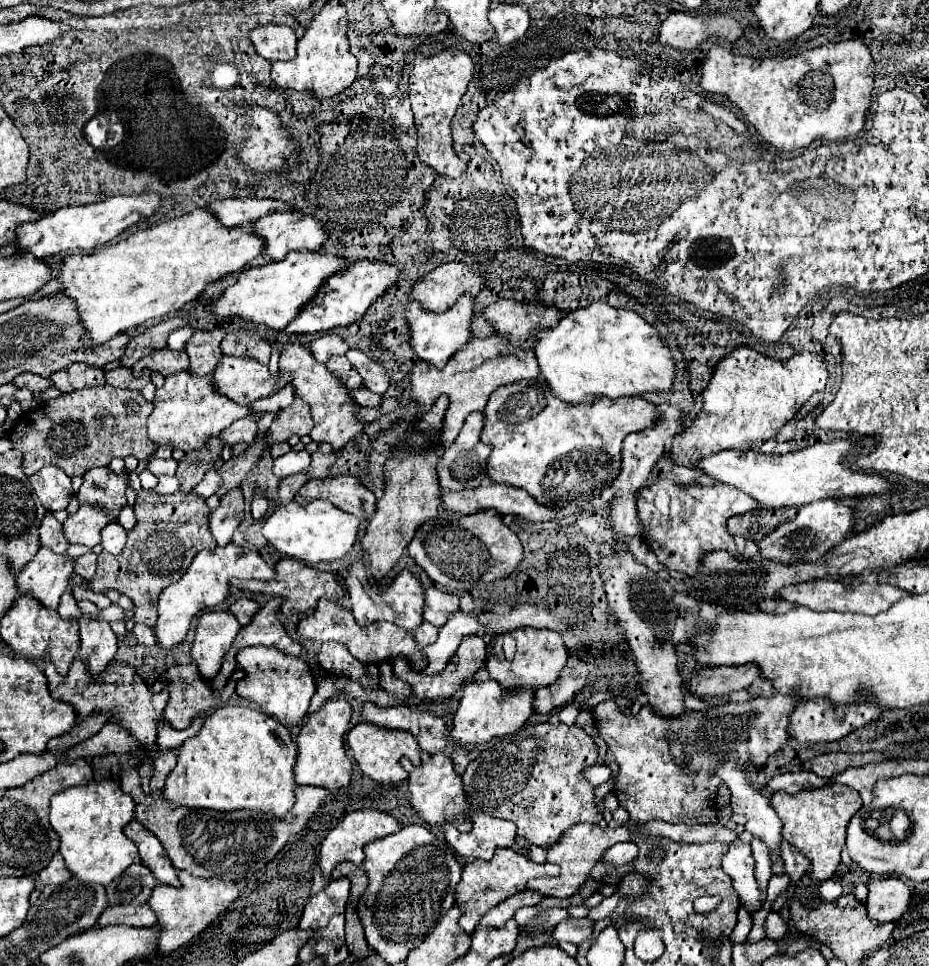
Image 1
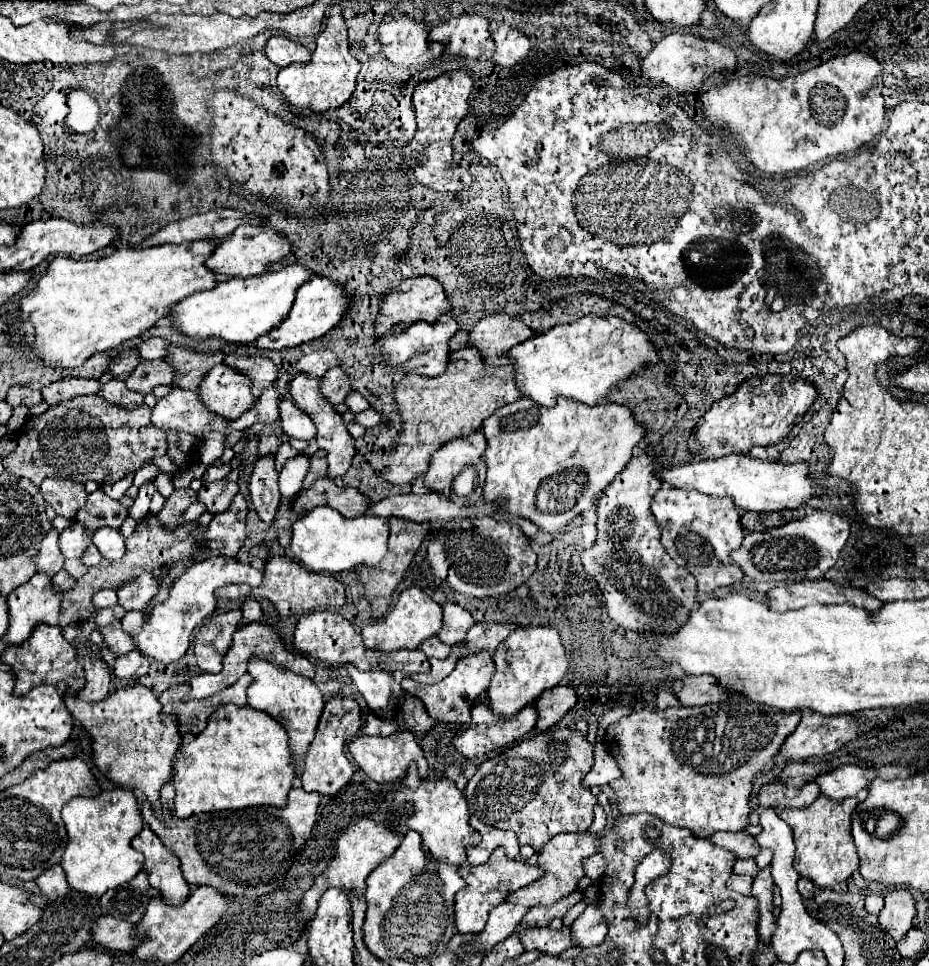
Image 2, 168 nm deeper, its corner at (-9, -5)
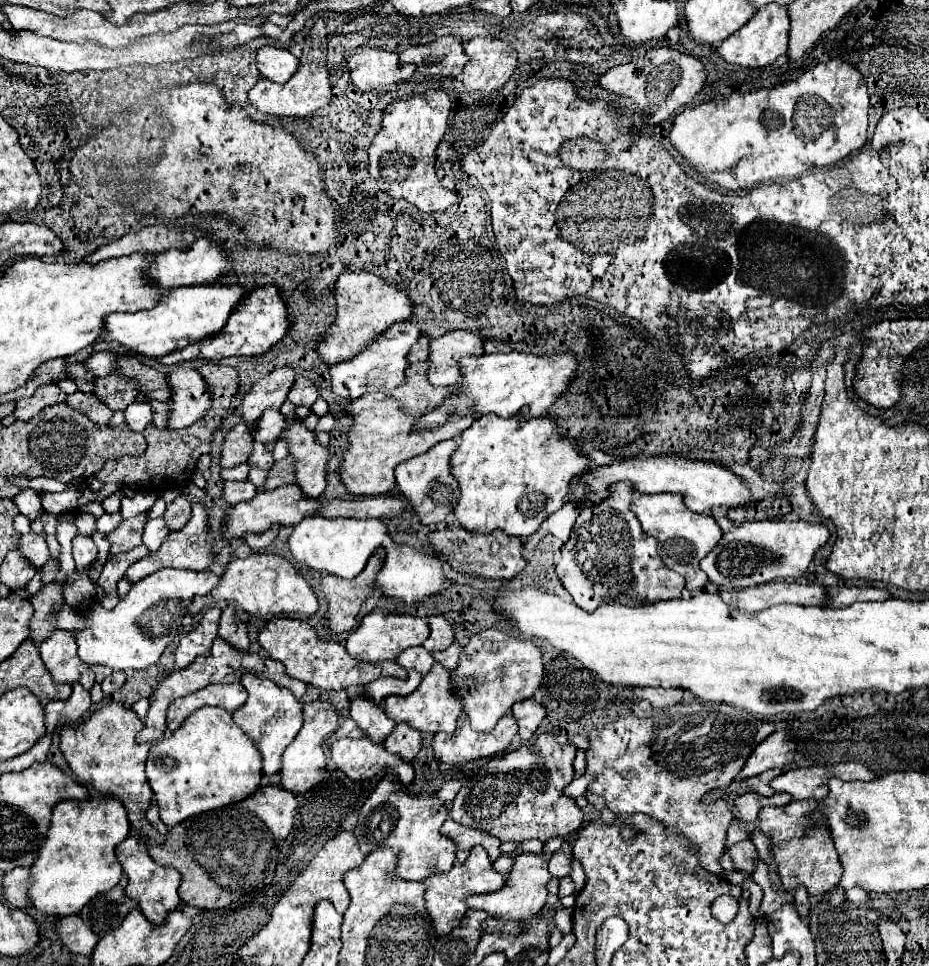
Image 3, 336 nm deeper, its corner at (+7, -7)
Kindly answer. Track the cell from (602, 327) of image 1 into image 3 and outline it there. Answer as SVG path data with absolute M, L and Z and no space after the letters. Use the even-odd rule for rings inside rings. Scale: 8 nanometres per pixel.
M494 353L494 355L480 355L480 357L464 357L460 361L460 383L456 385L458 393L452 393L446 397L446 401L442 401L432 413L426 413L424 417L420 417L414 425L416 431L430 431L436 427L442 427L448 417L460 415L460 417L482 417L488 413L500 415L500 417L540 417L546 413L546 409L558 399L558 395L568 387L570 379L576 375L576 361L572 357L572 353L562 353L562 355L552 355L548 359L542 357L534 357L534 355L526 355L526 353ZM522 409L528 409L528 413L522 413Z

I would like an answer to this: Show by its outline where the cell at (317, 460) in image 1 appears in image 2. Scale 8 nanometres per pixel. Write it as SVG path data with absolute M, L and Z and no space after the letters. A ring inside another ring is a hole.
M316 451L312 455L312 465L310 465L310 471L308 471L306 479L304 479L304 489L308 489L320 477L328 477L328 457L326 457L326 451Z

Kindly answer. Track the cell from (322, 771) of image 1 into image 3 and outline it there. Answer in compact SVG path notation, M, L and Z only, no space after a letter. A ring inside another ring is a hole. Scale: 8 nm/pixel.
M320 701L304 703L302 705L302 713L304 713L304 725L302 725L300 733L296 735L296 739L286 747L286 751L282 755L282 767L280 767L282 787L286 791L294 793L294 795L310 791L312 787L316 787L324 779L326 757L324 757L322 741L326 739L326 735L334 733L336 727L340 725L340 719L338 719L336 711L332 707L328 707L326 703L320 703Z

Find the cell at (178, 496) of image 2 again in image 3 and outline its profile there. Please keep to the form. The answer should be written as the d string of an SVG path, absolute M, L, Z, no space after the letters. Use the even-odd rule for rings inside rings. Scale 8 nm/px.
M146 513L122 521L112 533L108 533L106 539L110 541L110 553L118 555L134 549L136 545L142 545L144 523L146 523Z

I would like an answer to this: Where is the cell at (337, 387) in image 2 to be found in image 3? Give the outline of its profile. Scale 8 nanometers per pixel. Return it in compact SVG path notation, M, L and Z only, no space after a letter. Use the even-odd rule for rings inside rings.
M296 377L290 393L288 393L288 401L294 405L306 405L310 407L318 397L318 389L316 385L312 385L312 381L308 381L306 377Z

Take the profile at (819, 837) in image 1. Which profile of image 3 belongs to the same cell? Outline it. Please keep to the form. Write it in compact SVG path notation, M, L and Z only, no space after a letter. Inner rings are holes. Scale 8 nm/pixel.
M812 799L790 801L784 807L764 807L758 813L758 827L770 837L772 857L778 867L782 889L786 891L806 887L810 895L820 895L832 891L842 877L842 867L832 837L828 833L828 827L826 825L812 825L812 829L804 827L804 817L812 813L816 805L818 803Z

